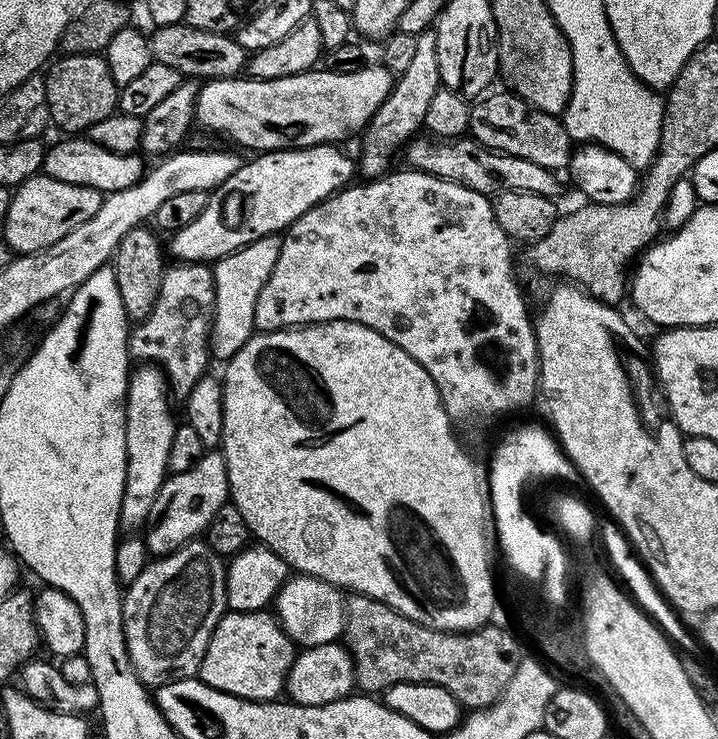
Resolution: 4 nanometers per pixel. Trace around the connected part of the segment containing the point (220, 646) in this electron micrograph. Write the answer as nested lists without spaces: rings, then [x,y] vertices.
[[[231,610],[221,617],[216,626],[216,631],[209,640],[208,652],[199,668],[199,679],[205,680],[223,692],[229,692],[243,700],[276,700],[285,691],[288,683],[288,671],[296,661],[297,645],[285,634],[280,627],[275,615],[267,611],[259,612],[234,612]]]

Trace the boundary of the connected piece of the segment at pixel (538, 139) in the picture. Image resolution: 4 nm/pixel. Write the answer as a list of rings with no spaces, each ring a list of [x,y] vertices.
[[[511,90],[503,91],[493,91],[491,94],[477,99],[471,105],[468,114],[471,139],[477,140],[479,144],[484,145],[485,148],[492,149],[493,152],[505,152],[514,158],[526,158],[526,162],[538,162],[538,166],[543,168],[555,170],[560,167],[567,167],[574,151],[574,141],[569,136],[563,119],[559,115],[544,113],[542,110],[536,109],[534,105],[528,104],[527,101]]]

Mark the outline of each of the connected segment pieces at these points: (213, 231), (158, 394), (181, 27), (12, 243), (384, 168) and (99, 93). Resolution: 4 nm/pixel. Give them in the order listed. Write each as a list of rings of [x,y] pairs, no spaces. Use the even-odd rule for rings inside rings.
[[[335,143],[315,144],[309,148],[278,148],[275,152],[262,152],[253,157],[253,160],[245,159],[240,168],[234,170],[230,178],[226,178],[226,182],[212,189],[198,218],[171,233],[172,241],[166,244],[166,252],[169,257],[173,256],[173,261],[189,264],[215,262],[250,242],[258,242],[258,238],[283,233],[298,218],[302,218],[306,210],[321,204],[326,197],[339,192],[341,188],[349,187],[354,180],[352,175],[358,172],[353,157],[351,160]]]
[[[140,366],[128,377],[128,398],[124,401],[126,410],[126,482],[124,493],[120,503],[120,528],[123,531],[132,532],[143,529],[148,522],[150,506],[154,506],[154,497],[163,486],[166,477],[169,475],[168,459],[170,458],[170,442],[174,442],[174,430],[177,421],[172,420],[172,408],[168,405],[170,401],[170,389],[168,381],[163,372],[155,366]]]
[[[187,22],[174,26],[162,26],[156,28],[153,33],[148,36],[153,61],[178,70],[184,78],[199,78],[204,82],[231,80],[245,71],[250,59],[250,53],[236,41],[235,35],[232,34],[195,28]]]
[[[37,174],[13,191],[8,217],[2,226],[3,239],[17,253],[37,252],[58,242],[58,238],[66,238],[66,234],[70,234],[74,226],[82,226],[86,218],[94,218],[103,201],[104,196],[98,189],[71,185],[45,174]]]
[[[425,30],[416,37],[417,46],[415,47],[414,58],[411,59],[410,66],[406,67],[404,72],[399,73],[398,79],[393,83],[392,92],[382,102],[380,109],[373,114],[368,121],[368,127],[363,133],[364,145],[360,148],[360,160],[358,156],[358,168],[361,173],[365,172],[365,177],[379,178],[389,171],[388,163],[392,160],[392,155],[403,149],[408,141],[413,139],[424,128],[424,119],[426,110],[430,110],[430,98],[440,87],[440,75],[438,74],[438,46],[436,45],[435,31]]]
[[[64,54],[59,58],[53,59],[43,73],[49,121],[57,124],[64,134],[87,133],[94,122],[102,122],[102,118],[117,111],[118,89],[114,74],[110,74],[110,66],[100,54]]]

